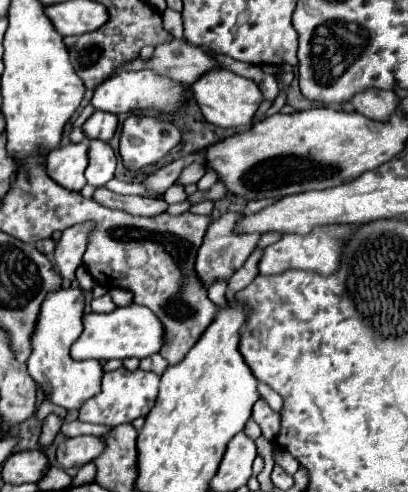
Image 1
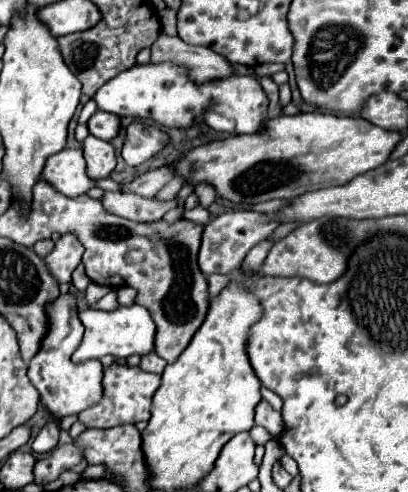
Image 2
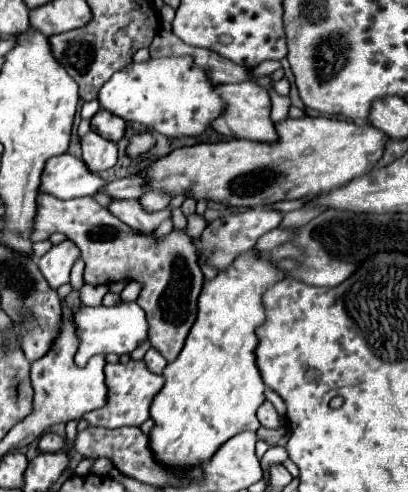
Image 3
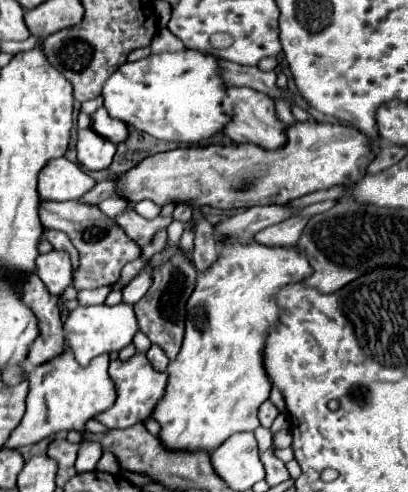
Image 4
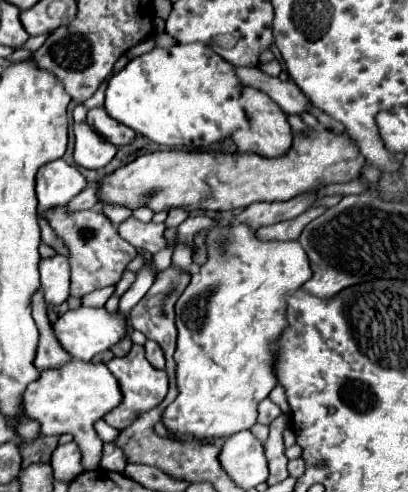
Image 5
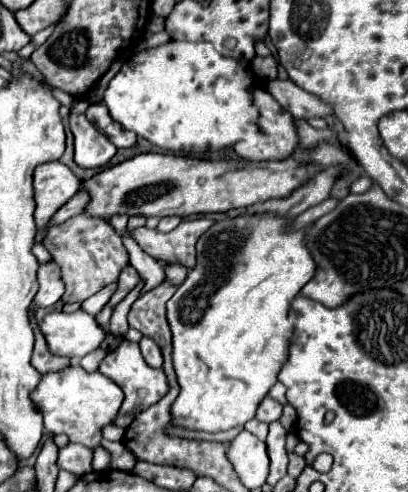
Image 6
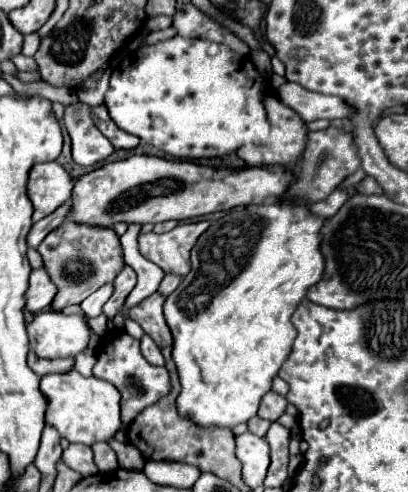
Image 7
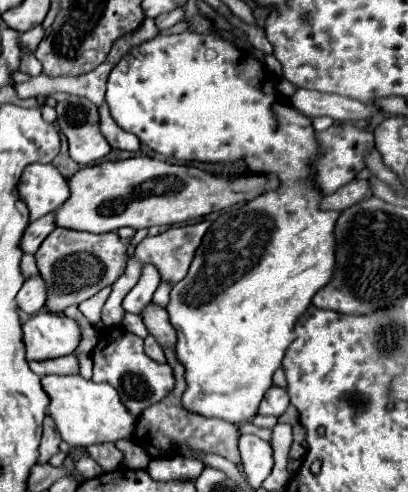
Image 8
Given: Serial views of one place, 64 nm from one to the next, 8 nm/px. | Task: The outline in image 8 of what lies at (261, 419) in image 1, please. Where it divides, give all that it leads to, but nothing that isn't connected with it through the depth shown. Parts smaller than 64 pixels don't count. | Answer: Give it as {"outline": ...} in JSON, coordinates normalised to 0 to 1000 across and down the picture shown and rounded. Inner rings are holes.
{"outline":[[[667,780],[652,797],[652,805],[642,809],[637,817],[637,833],[632,841],[667,841],[667,846],[686,846],[711,821],[711,805],[706,805],[706,793],[691,789],[691,785],[676,785]]]}

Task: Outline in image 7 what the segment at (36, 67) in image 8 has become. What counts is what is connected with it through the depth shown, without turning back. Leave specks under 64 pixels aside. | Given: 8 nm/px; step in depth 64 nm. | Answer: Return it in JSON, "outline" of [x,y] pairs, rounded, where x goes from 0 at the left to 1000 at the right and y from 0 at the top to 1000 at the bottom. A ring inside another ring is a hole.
{"outline":[[[34,114],[34,130],[44,142],[59,142],[59,146],[88,146],[93,142],[93,130],[83,118],[69,118],[69,114]]]}

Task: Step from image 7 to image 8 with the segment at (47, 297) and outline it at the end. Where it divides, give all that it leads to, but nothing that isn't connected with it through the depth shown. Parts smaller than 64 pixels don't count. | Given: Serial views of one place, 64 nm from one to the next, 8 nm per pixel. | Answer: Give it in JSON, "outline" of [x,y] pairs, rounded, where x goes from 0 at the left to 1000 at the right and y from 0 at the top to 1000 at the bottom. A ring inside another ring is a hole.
{"outline":[[[98,561],[64,569],[39,602],[44,626],[59,630],[64,638],[98,634],[108,626],[108,610],[113,610],[113,585],[108,585],[108,573],[98,569]]]}

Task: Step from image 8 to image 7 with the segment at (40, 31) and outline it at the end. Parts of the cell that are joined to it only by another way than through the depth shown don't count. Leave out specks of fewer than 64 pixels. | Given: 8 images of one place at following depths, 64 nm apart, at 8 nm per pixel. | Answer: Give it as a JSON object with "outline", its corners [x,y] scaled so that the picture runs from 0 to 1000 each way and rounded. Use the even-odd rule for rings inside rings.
{"outline":[[[78,65],[69,73],[59,73],[59,98],[54,98],[54,110],[59,114],[83,114],[88,102],[98,93],[98,69],[93,65]]]}

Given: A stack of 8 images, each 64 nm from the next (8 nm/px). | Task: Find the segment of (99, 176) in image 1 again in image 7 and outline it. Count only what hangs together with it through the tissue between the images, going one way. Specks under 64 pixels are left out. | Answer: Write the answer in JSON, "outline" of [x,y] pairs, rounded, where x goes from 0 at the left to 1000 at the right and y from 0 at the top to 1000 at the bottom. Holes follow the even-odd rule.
{"outline":[[[181,207],[157,215],[152,252],[176,285],[176,321],[186,333],[225,337],[279,309],[279,297],[265,289],[265,280],[240,268],[216,211]]]}

